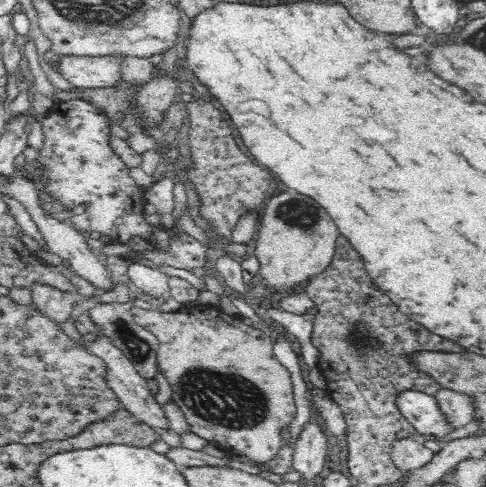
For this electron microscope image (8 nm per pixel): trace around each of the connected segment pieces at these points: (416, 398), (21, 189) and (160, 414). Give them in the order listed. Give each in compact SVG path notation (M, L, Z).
M414 390L402 394L400 412L418 430L418 434L432 436L432 440L438 440L438 444L460 428L448 420L444 408L440 406L440 400L430 394L420 394Z
M16 176L16 182L8 188L8 194L16 196L18 200L22 200L22 202L26 204L26 208L30 210L34 222L40 226L40 230L42 230L42 234L44 234L44 238L46 238L46 242L48 242L48 246L52 248L54 254L58 254L62 260L68 260L70 266L74 268L74 272L76 272L82 280L86 280L88 284L92 284L92 286L98 290L98 294L102 294L102 292L104 292L104 294L114 294L114 282L110 280L110 270L106 270L106 266L102 266L102 264L98 262L98 258L90 252L90 250L92 250L92 242L88 242L88 236L84 236L84 234L72 230L68 222L62 224L62 222L50 218L48 214L44 214L44 210L40 208L40 200L38 200L40 192L36 192L36 188L34 188L32 182L22 180L22 178Z
M100 336L94 344L88 344L88 346L90 346L88 350L90 350L92 354L96 354L98 358L102 358L102 360L106 362L106 366L108 366L108 386L116 392L116 396L118 396L120 404L126 408L126 412L130 412L136 420L142 420L144 424L152 426L152 428L158 430L158 432L170 432L172 426L170 426L170 420L166 418L164 408L162 408L162 406L158 404L158 400L156 400L158 394L150 392L146 378L140 376L140 372L136 372L136 368L132 366L132 362L128 362L126 356L124 356L120 350L116 350L104 336Z

